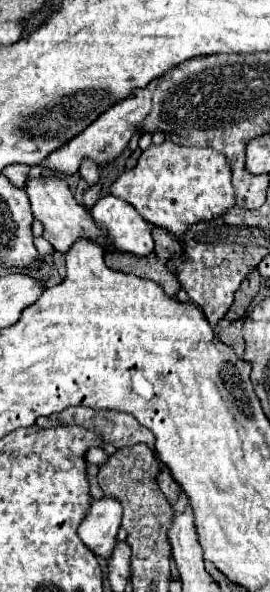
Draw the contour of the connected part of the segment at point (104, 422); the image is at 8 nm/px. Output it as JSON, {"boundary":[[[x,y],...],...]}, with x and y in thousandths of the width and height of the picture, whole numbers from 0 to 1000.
{"boundary":[[[244,689],[222,696],[222,703],[156,703],[133,709],[148,723],[200,723],[200,720],[237,720],[237,716],[281,716],[304,720],[333,730],[356,730],[393,750],[415,750],[430,757],[489,753],[511,747],[548,750],[570,760],[570,736],[511,716],[489,703],[474,699],[437,699],[437,696],[348,696],[333,689]]]}

